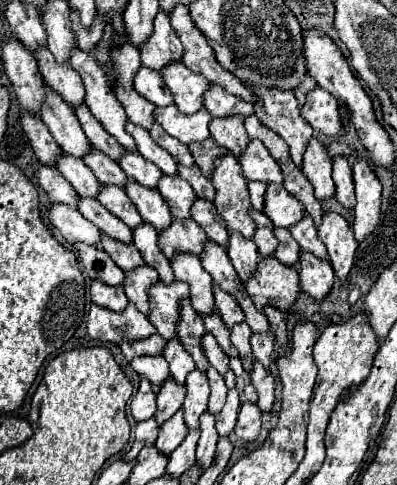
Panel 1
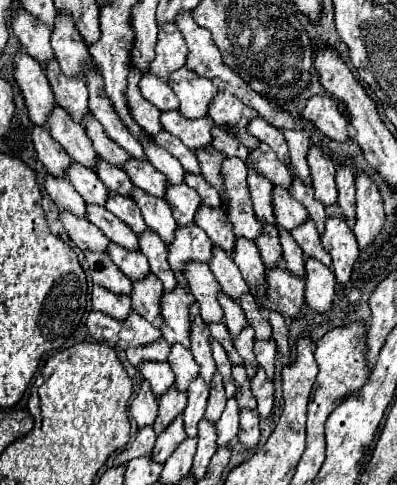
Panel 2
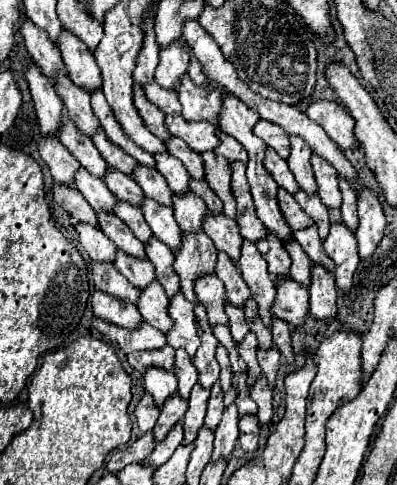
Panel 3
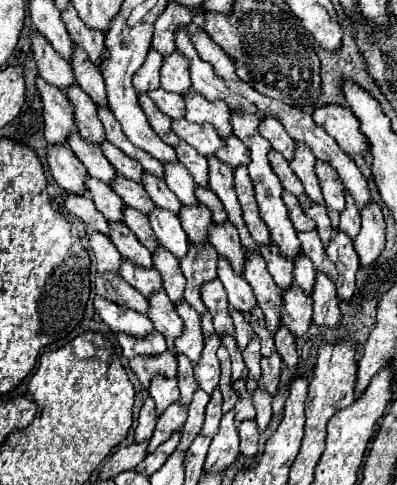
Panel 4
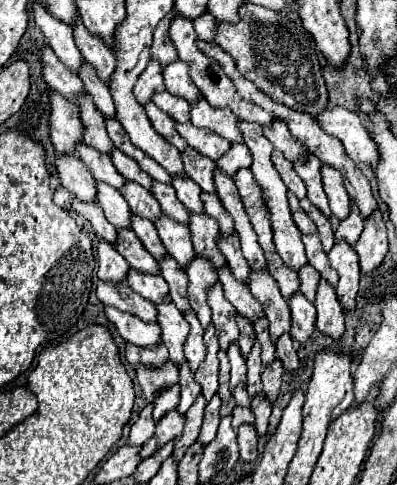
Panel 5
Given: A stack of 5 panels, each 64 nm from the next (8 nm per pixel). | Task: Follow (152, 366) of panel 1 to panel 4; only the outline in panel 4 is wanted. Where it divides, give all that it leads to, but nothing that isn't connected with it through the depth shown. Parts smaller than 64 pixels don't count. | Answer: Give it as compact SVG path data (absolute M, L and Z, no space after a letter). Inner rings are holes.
M156 376L152 380L152 386L150 386L148 392L156 402L156 414L160 416L170 404L174 404L178 400L178 380Z

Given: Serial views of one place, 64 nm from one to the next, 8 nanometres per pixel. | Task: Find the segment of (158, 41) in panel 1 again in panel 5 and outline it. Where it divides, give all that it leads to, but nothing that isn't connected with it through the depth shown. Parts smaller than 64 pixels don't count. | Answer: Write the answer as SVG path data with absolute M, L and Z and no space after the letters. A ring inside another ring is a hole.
M176 60L176 64L170 64L164 72L164 84L166 84L166 90L174 96L180 96L188 102L194 102L194 100L202 100L202 92L196 88L196 84L192 84L192 78L188 76L188 66L180 60Z

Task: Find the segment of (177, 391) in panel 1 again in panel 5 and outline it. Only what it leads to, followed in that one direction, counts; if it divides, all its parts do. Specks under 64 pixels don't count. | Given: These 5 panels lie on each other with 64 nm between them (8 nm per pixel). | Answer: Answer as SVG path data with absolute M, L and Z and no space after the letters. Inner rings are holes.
M176 410L168 412L158 424L156 424L156 432L154 436L140 446L140 452L138 456L144 460L144 458L150 458L158 448L162 448L166 442L172 442L180 436L180 432L184 430L184 416L180 416Z

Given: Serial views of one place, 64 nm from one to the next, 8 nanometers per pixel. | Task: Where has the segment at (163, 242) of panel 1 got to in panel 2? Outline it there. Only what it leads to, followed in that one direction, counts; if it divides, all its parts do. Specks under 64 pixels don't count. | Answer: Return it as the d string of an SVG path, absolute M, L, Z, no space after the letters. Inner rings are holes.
M198 226L192 228L178 228L172 246L168 246L168 262L176 274L176 280L182 288L188 290L188 280L184 276L184 266L188 262L210 262L212 258L212 242L208 240L206 232Z

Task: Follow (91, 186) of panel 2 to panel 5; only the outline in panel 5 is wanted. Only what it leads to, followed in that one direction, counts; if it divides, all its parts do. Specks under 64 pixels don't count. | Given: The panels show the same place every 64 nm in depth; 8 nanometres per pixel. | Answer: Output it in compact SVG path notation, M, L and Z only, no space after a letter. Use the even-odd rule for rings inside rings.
M98 184L96 188L98 188L98 204L102 206L108 222L114 224L116 228L130 228L132 210L124 200L124 196L108 184Z

